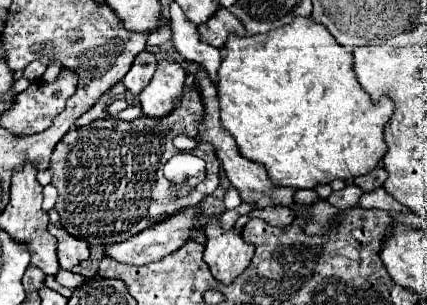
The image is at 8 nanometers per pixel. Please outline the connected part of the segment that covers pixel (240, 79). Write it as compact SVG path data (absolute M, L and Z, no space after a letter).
M296 18L296 22L270 30L268 34L256 34L256 36L236 36L230 34L224 48L222 48L222 64L218 68L218 102L220 102L220 124L226 132L230 132L242 152L242 156L264 164L268 176L276 186L292 186L296 190L300 188L314 188L316 184L330 184L332 180L340 178L356 178L360 174L366 174L378 166L382 156L386 154L386 144L384 144L384 126L388 118L394 112L394 102L390 98L380 98L380 102L372 102L372 98L364 92L364 88L358 84L356 74L352 70L352 54L344 46L324 30L318 22L312 22L312 18Z

